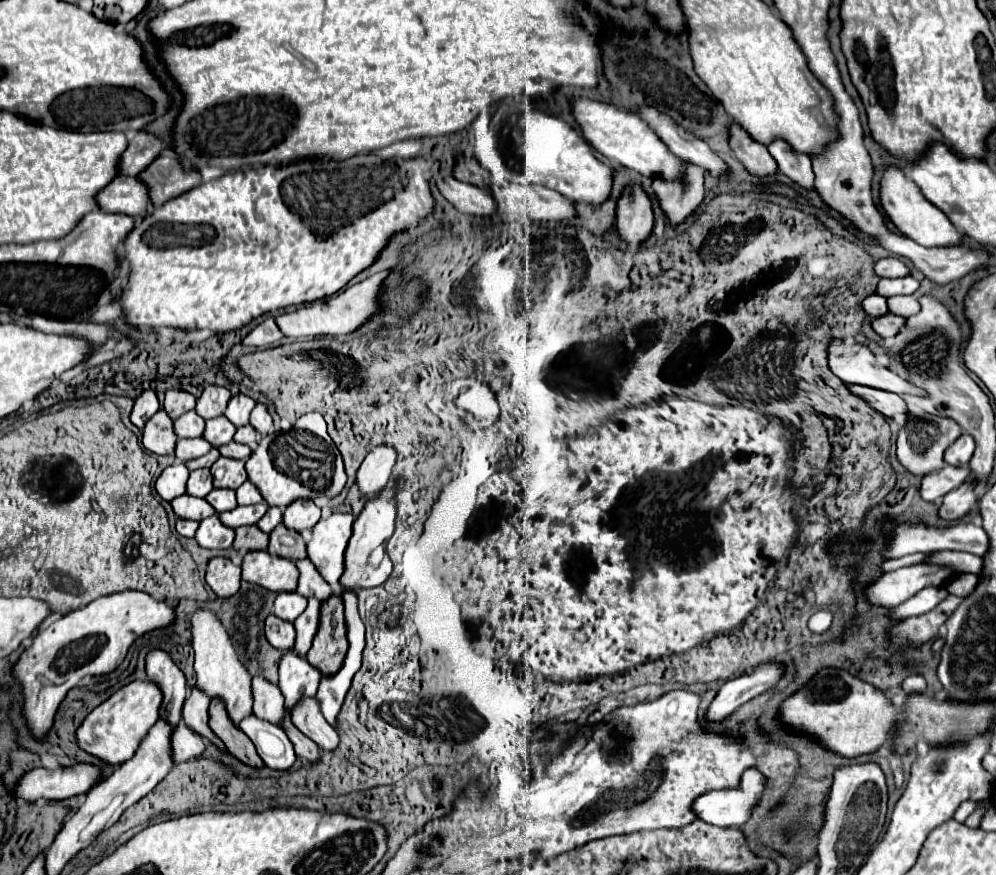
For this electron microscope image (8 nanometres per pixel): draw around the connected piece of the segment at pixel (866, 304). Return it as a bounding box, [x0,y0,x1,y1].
[863,294,887,318]

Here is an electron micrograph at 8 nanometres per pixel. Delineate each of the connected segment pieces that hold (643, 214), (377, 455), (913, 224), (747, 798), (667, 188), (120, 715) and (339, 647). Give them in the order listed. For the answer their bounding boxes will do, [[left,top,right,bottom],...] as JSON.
[[617,186,653,244],[357,444,397,498],[881,168,963,246],[693,768,767,828],[651,164,703,226],[77,680,163,764],[307,594,349,674]]

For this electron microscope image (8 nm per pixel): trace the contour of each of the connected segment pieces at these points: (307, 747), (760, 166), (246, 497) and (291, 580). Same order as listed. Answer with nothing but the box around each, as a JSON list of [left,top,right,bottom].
[[281,710,319,762],[729,124,777,178],[237,480,263,506],[243,550,299,592]]

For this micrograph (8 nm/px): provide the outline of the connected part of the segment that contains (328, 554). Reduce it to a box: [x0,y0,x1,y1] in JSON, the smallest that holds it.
[307,512,353,592]

